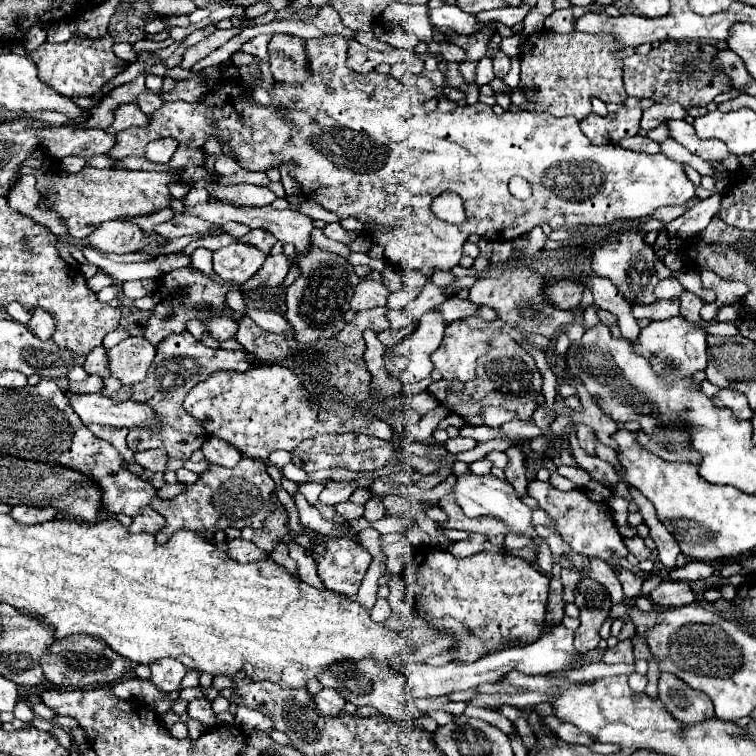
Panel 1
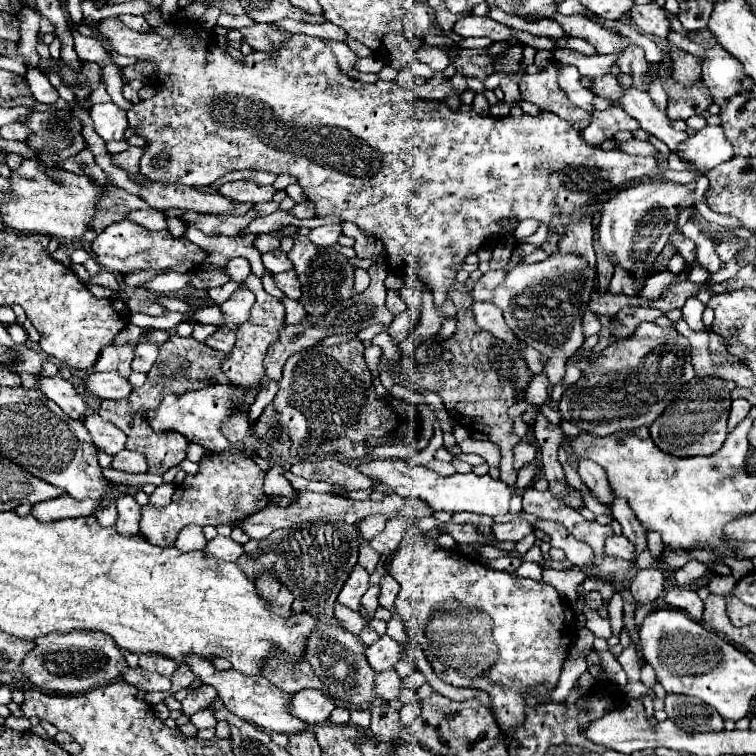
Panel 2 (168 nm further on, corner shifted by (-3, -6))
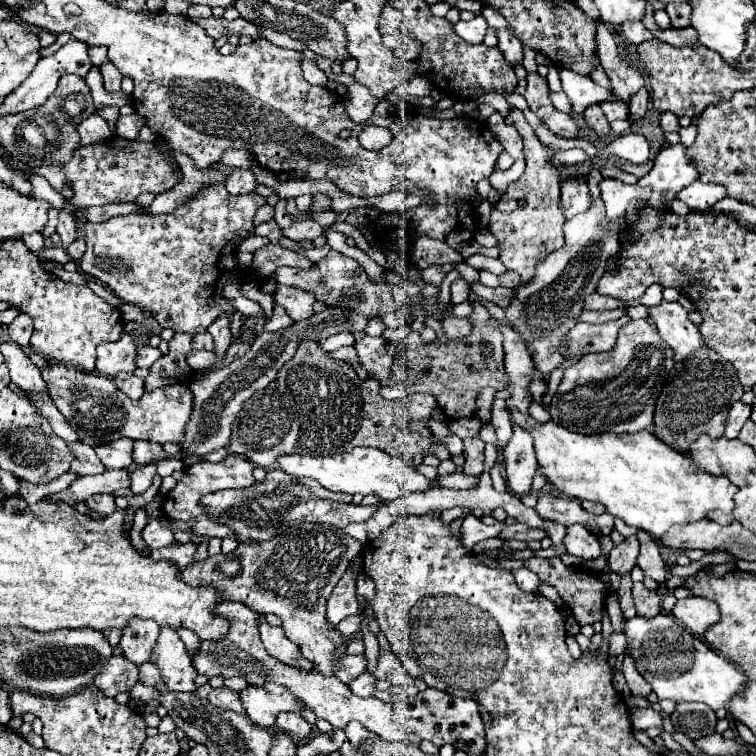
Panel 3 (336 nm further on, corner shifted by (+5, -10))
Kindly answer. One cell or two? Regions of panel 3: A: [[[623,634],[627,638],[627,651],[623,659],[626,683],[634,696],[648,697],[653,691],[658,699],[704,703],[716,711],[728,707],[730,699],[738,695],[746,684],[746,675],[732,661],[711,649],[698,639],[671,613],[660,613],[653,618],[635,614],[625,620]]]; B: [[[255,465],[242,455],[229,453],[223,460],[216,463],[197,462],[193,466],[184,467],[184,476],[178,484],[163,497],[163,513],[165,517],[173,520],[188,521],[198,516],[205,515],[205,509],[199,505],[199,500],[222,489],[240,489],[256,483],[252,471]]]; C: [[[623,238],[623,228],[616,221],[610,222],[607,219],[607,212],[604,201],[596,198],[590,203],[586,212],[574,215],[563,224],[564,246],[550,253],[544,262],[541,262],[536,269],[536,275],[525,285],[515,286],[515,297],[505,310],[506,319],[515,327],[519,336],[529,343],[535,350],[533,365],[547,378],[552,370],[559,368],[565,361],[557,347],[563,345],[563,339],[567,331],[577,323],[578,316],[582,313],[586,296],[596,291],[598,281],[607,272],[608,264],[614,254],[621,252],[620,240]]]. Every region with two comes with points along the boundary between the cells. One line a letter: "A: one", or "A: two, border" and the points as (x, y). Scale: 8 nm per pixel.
A: two, border (626, 651), (635, 669), (653, 690)
B: one
C: one

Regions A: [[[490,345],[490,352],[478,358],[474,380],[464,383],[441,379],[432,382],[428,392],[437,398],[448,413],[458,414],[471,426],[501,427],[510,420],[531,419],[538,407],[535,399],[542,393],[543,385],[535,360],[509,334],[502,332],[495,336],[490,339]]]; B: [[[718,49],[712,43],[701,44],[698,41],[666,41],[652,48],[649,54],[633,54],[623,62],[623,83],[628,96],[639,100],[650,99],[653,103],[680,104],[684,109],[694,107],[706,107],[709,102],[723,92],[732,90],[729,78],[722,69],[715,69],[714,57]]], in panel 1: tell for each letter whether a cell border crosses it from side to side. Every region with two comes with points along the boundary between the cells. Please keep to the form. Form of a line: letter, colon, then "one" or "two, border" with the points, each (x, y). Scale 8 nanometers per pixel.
A: two, border (518, 418), (513, 411), (504, 407), (487, 405), (479, 412), (484, 424)
B: one

